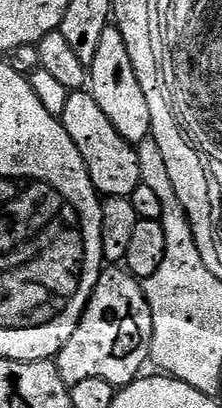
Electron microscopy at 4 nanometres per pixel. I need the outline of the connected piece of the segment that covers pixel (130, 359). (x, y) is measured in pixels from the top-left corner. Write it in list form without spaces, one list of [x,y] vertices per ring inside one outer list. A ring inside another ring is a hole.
[[[106,268],[103,269],[100,282],[100,292],[90,295],[86,309],[78,319],[76,332],[70,337],[69,346],[56,359],[56,365],[62,371],[62,378],[69,387],[80,384],[80,380],[93,378],[108,380],[116,388],[129,386],[143,373],[142,365],[150,358],[150,345],[154,339],[154,315],[147,295],[142,295],[142,290],[138,287],[139,279],[131,276],[125,269]]]

